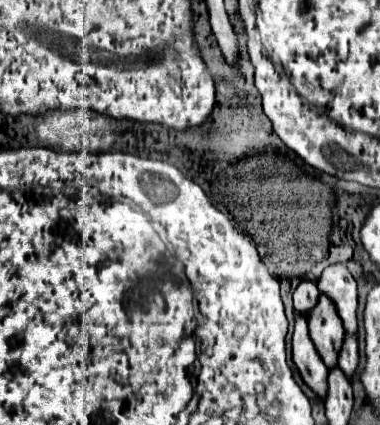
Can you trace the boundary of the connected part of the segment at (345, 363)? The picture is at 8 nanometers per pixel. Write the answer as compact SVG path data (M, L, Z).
M346 333L340 355L338 355L338 365L342 371L346 371L346 377L350 377L358 365L358 343L356 343L356 333Z

